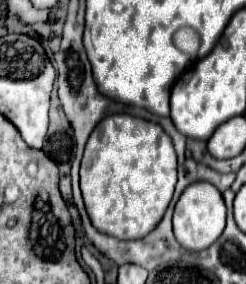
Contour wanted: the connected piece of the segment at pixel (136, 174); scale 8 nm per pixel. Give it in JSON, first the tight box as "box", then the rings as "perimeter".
{"box":[80,115,176,239],"perimeter":[[[110,115],[92,131],[80,167],[80,189],[92,225],[116,239],[140,239],[162,219],[176,185],[176,151],[156,123]]]}

